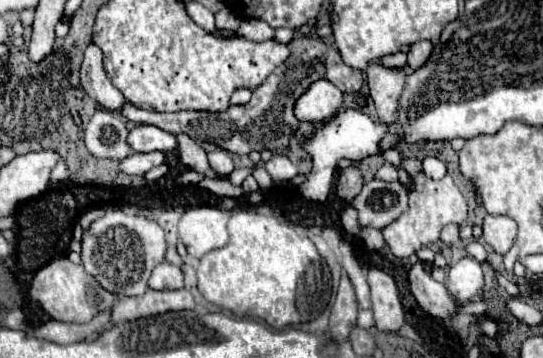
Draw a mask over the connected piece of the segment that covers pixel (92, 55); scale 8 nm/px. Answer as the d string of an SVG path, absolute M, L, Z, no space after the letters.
M90 43L90 47L84 51L80 81L84 91L104 109L120 109L126 103L124 95L106 77L102 67L102 51L94 43Z

